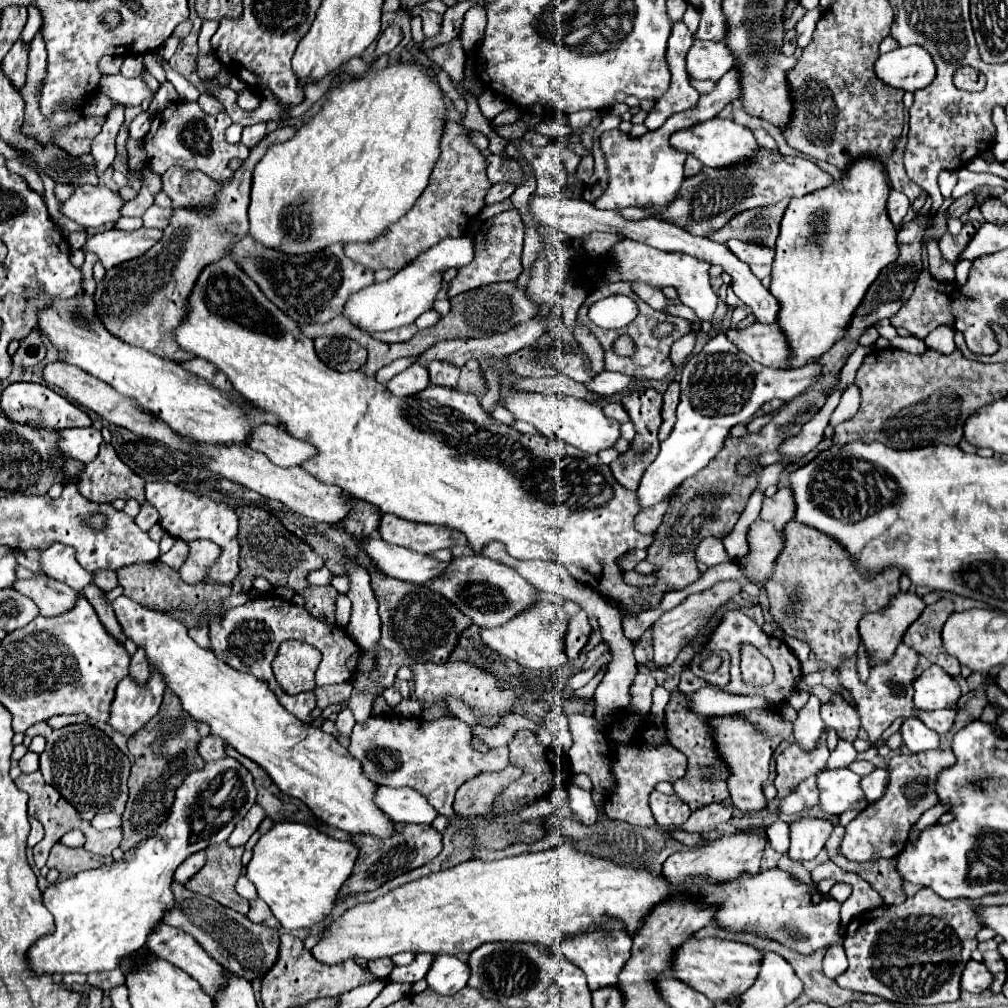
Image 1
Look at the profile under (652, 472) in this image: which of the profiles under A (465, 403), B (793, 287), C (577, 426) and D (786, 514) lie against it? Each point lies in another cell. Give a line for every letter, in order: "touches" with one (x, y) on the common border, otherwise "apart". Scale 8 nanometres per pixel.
A: touches (638, 500)
B: touches (803, 365)
C: apart
D: apart

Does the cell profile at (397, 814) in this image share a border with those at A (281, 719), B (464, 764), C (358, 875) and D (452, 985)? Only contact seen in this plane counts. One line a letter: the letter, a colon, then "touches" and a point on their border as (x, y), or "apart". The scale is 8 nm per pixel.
A: touches (382, 810)
B: touches (416, 791)
C: touches (413, 823)
D: apart

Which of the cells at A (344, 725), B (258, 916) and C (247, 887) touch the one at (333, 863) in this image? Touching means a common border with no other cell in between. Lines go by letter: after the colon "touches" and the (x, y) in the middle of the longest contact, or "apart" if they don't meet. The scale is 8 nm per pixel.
A: apart
B: touches (270, 911)
C: touches (253, 884)

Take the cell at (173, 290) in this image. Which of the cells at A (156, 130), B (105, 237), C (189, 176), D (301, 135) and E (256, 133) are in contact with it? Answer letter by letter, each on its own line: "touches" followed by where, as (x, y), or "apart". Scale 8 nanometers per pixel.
A: touches (229, 180)
B: touches (138, 256)
C: touches (202, 208)
D: touches (252, 176)
E: touches (258, 142)

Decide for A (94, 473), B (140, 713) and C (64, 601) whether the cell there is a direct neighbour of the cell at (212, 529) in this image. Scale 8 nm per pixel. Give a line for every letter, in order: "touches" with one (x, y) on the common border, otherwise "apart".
A: touches (144, 492)
B: apart
C: apart

